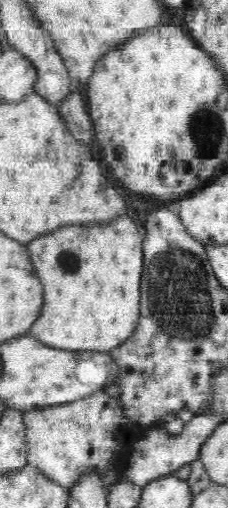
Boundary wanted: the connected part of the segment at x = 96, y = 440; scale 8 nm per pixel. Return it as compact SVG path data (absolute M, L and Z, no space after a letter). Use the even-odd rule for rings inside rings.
M106 392L87 395L85 398L60 405L26 410L23 412L23 418L26 428L27 463L36 466L47 479L58 483L68 491L76 487L77 483L82 482L86 475L100 474L102 478L103 472L109 468L109 463L115 461L114 455L118 451L118 445L130 439L139 439L144 430L151 428L143 429L136 422L130 420L119 401Z

